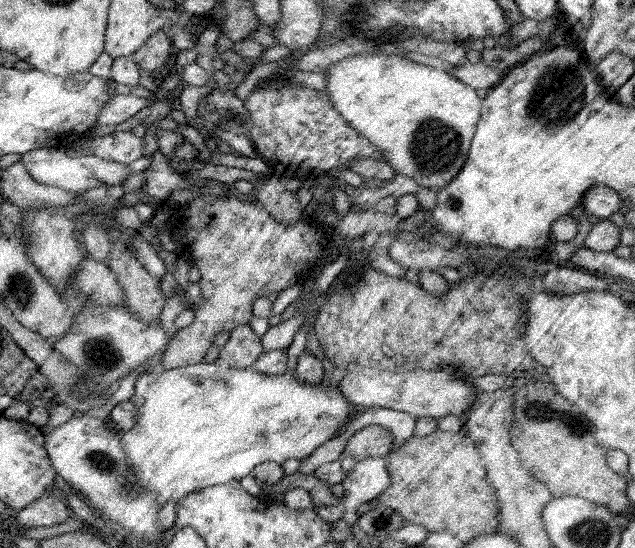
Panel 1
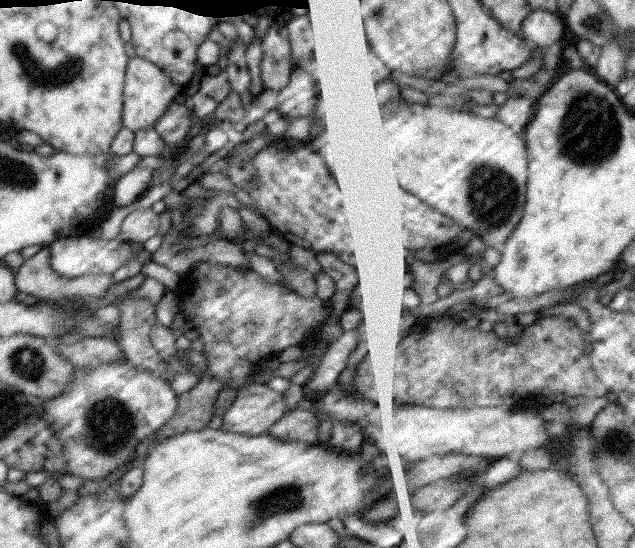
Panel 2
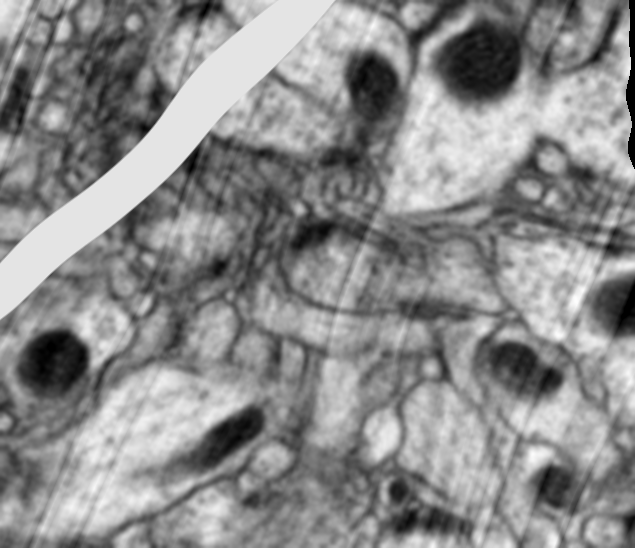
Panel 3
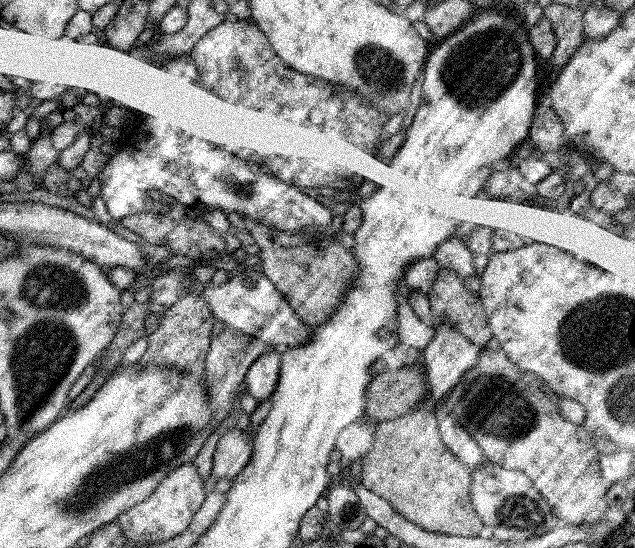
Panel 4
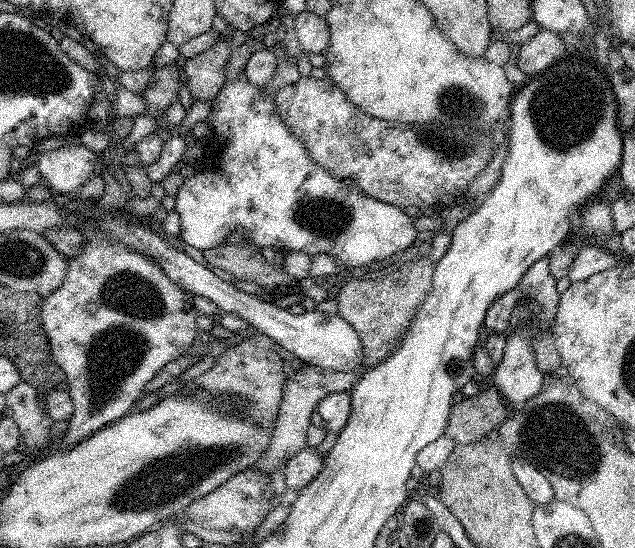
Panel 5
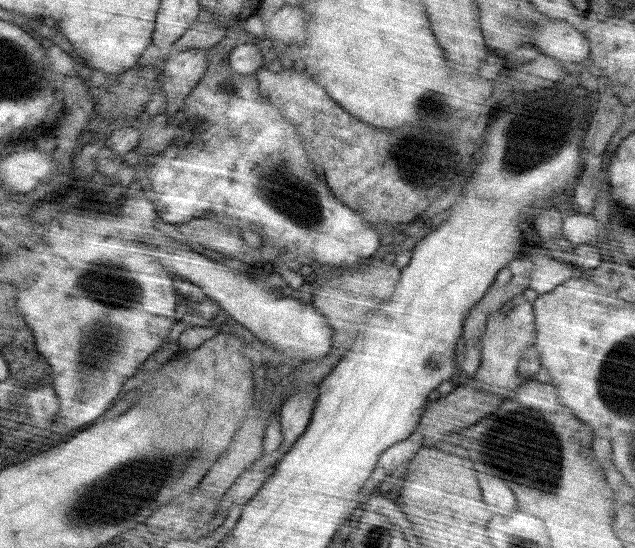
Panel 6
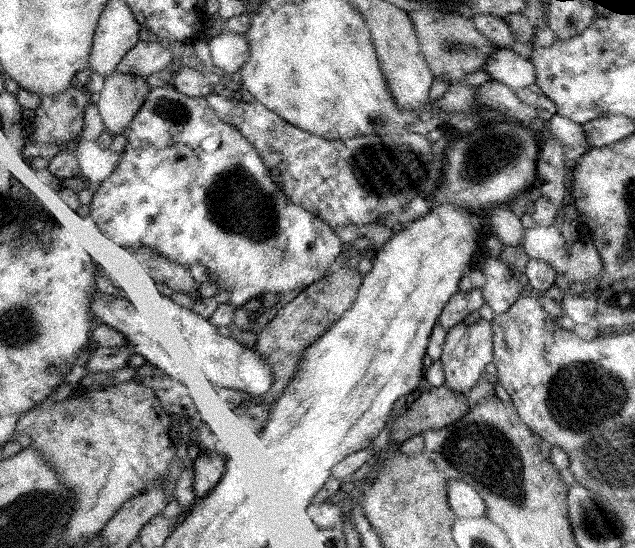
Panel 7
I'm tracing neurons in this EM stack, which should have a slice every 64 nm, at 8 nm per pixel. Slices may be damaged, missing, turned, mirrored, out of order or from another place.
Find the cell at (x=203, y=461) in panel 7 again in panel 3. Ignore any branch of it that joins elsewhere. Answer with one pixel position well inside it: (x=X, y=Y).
(x=292, y=358)

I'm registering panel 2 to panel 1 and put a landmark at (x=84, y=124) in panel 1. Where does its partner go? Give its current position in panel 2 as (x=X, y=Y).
(x=108, y=205)

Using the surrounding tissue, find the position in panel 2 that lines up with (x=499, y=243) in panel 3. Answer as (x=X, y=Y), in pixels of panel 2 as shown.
(x=595, y=318)

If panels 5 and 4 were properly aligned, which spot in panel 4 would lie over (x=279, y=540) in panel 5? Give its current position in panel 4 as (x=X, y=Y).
(x=204, y=539)

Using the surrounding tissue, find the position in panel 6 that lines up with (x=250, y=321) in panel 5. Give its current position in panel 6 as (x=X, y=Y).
(x=227, y=307)

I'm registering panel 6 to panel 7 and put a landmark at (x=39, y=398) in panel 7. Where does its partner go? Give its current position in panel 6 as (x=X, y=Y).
(x=142, y=358)

